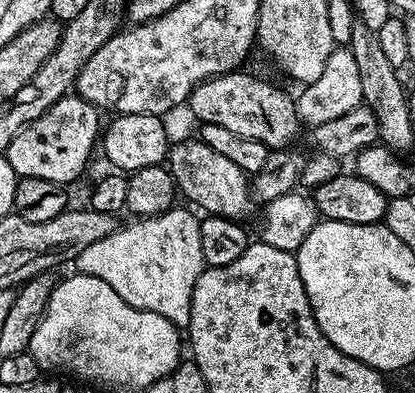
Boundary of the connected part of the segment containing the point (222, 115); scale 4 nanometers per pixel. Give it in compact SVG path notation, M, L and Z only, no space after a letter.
M241 69L228 71L226 75L203 81L189 95L187 107L201 123L223 125L223 129L231 129L231 133L239 133L239 137L251 137L251 141L259 141L270 149L288 148L297 130L303 127L297 118L294 96L243 72Z

